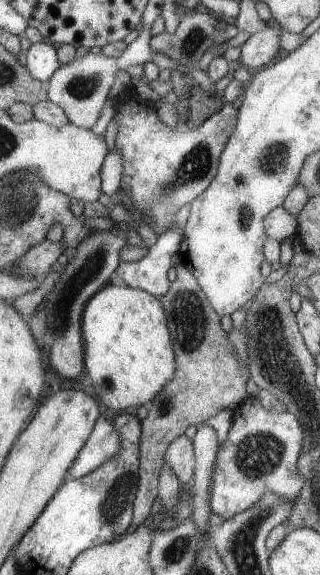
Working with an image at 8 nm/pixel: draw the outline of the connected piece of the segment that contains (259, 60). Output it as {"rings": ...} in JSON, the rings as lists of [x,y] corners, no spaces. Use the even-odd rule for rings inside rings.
{"rings":[[[265,25],[260,31],[249,33],[249,37],[239,45],[240,64],[246,67],[250,72],[256,71],[257,67],[267,66],[277,56],[279,49],[279,35],[281,29],[272,29]]]}

